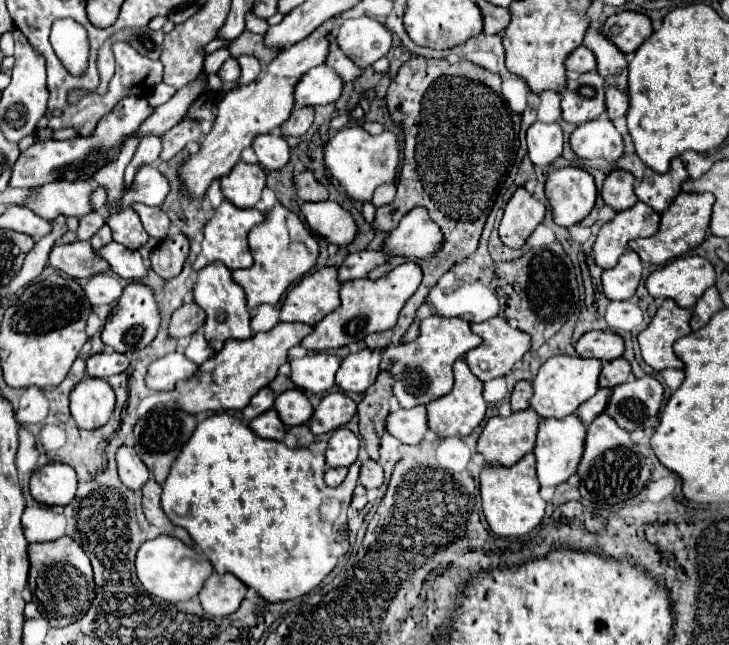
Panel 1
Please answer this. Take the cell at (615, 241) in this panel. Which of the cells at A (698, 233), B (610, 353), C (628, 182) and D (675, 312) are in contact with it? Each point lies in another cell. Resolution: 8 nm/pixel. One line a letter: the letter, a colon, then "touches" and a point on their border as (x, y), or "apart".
A: touches (646, 236)
B: apart
C: touches (628, 207)
D: apart

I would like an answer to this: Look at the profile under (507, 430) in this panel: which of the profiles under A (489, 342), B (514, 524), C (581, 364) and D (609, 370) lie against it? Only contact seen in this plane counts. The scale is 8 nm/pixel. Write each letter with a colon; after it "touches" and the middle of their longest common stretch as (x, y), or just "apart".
A: apart
B: touches (509, 465)
C: touches (535, 412)
D: apart

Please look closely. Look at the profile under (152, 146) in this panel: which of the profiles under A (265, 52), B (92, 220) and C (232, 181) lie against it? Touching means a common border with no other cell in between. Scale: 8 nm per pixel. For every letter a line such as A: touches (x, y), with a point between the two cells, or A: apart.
A: apart
B: apart
C: apart

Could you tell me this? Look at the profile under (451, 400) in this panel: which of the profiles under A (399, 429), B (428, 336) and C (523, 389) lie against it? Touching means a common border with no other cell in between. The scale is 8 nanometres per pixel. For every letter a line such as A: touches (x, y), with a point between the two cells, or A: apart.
A: touches (426, 416)
B: touches (453, 383)
C: apart

